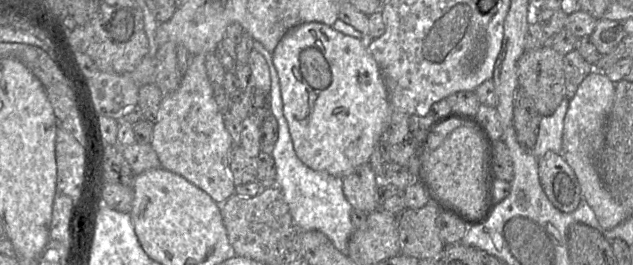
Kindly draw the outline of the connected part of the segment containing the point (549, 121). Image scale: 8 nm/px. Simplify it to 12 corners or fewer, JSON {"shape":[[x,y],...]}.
{"shape":[[564,97],[552,115],[541,118],[531,150],[537,159],[547,151],[561,154]]}

